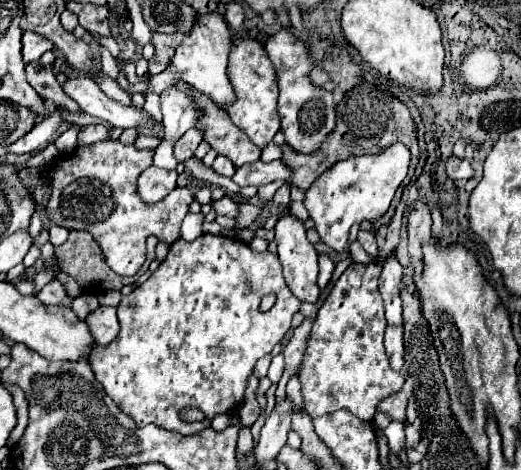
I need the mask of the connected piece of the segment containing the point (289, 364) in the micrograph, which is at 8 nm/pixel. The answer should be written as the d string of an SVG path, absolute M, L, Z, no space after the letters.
M305 318L303 324L295 328L291 340L283 346L285 372L283 372L281 380L279 380L279 384L277 384L275 394L276 404L283 402L283 398L287 396L287 394L285 394L287 380L291 378L291 374L297 374L297 370L299 370L299 366L301 366L301 360L303 360L303 354L305 354L305 340L307 340L307 336L309 336L311 324L313 324L313 320L311 320L311 318Z

